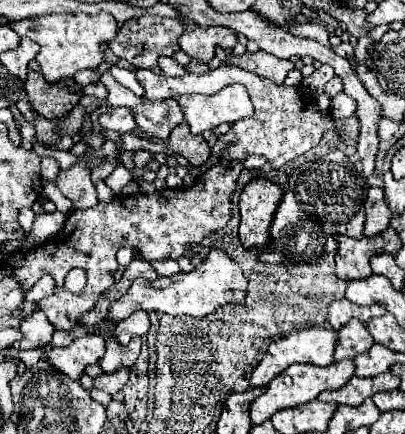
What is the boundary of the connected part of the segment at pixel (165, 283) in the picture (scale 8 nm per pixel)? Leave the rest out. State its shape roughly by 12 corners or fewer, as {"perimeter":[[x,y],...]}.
{"perimeter":[[224,252],[192,272],[136,280],[108,320],[136,310],[202,318],[244,302],[248,280]]}

